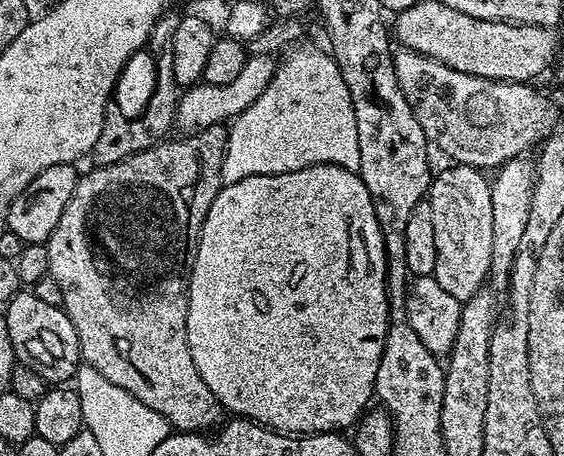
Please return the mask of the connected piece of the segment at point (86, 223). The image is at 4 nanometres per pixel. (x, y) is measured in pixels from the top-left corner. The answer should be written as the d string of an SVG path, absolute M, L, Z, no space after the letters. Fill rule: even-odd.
M223 125L211 126L205 130L189 133L187 136L180 136L177 142L172 141L157 142L149 150L132 154L129 158L123 158L109 166L96 166L89 174L81 173L77 177L74 196L70 196L70 204L66 204L66 209L62 211L62 220L58 220L58 228L54 228L46 243L50 252L48 273L52 274L61 289L64 302L62 308L74 324L74 332L78 332L80 356L87 365L93 366L102 376L106 376L110 384L118 384L118 388L126 388L126 392L142 400L146 408L154 408L154 412L161 414L177 431L208 432L221 421L222 407L214 392L206 388L206 380L202 380L190 356L190 344L186 336L188 281L192 275L196 245L200 239L200 229L206 220L206 212L210 212L210 204L214 204L214 196L218 196L222 185L222 160L228 143L228 131Z

